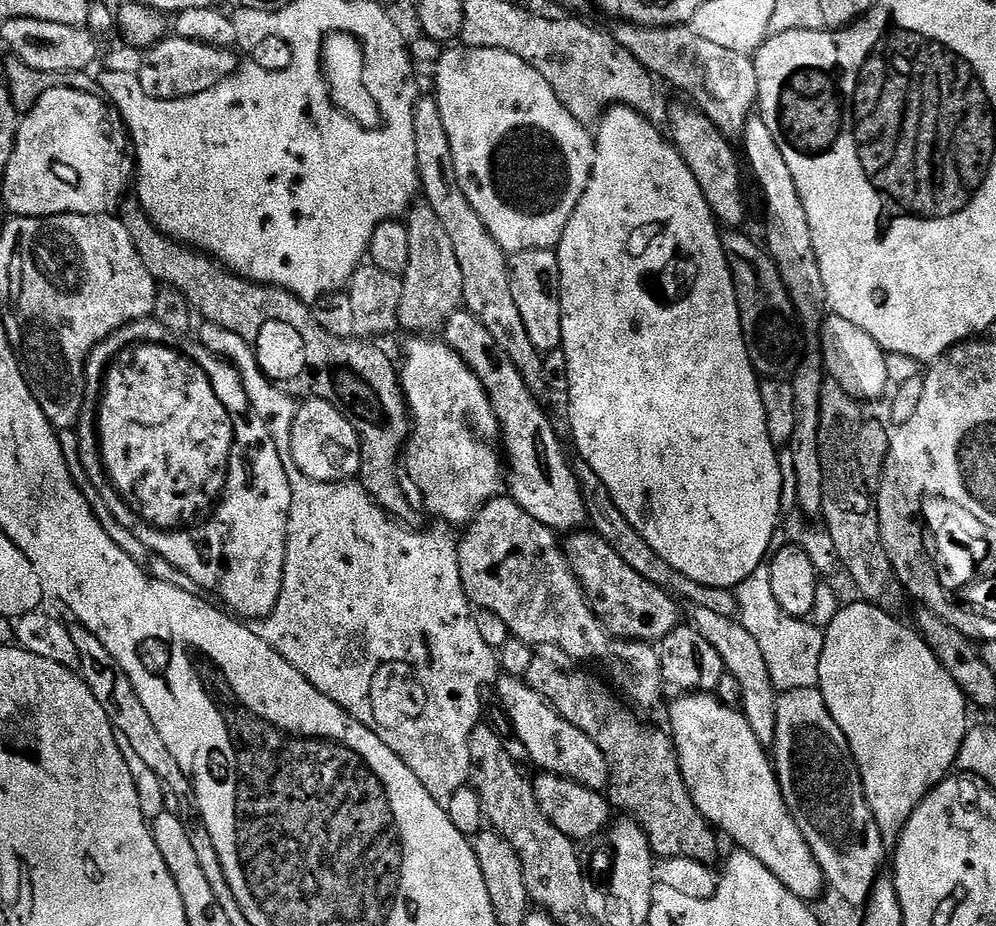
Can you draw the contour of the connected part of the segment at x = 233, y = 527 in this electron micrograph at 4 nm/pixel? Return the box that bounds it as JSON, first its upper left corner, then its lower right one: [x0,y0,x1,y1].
[140,344,292,618]

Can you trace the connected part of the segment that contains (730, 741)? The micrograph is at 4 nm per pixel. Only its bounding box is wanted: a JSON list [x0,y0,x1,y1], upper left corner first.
[668,691,826,902]

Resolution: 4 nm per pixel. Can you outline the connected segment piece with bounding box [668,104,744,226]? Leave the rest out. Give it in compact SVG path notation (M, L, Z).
M678 104L668 112L672 123L670 139L680 151L680 157L690 166L712 215L724 226L740 226L744 220L744 188L740 185L740 164L732 153L729 137L725 136L709 116L699 108Z

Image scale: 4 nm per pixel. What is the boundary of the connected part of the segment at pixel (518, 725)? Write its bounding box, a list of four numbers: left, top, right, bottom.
[494,675,608,790]

